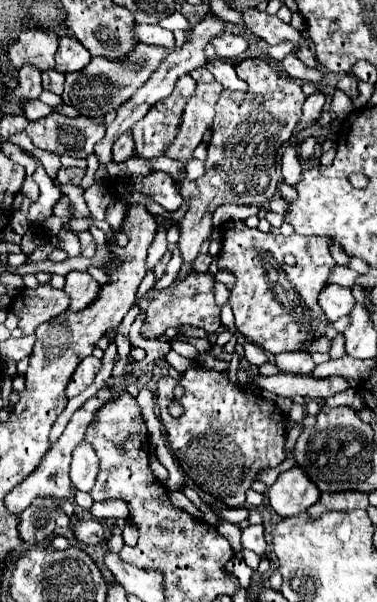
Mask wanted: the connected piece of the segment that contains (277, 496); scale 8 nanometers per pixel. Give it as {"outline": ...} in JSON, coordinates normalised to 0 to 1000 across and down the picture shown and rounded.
{"outline":[[[775,776],[737,789],[732,802],[711,812],[716,839],[743,859],[790,855],[796,849],[812,849],[822,839],[833,839],[849,826],[844,809],[790,782],[790,776]]]}

